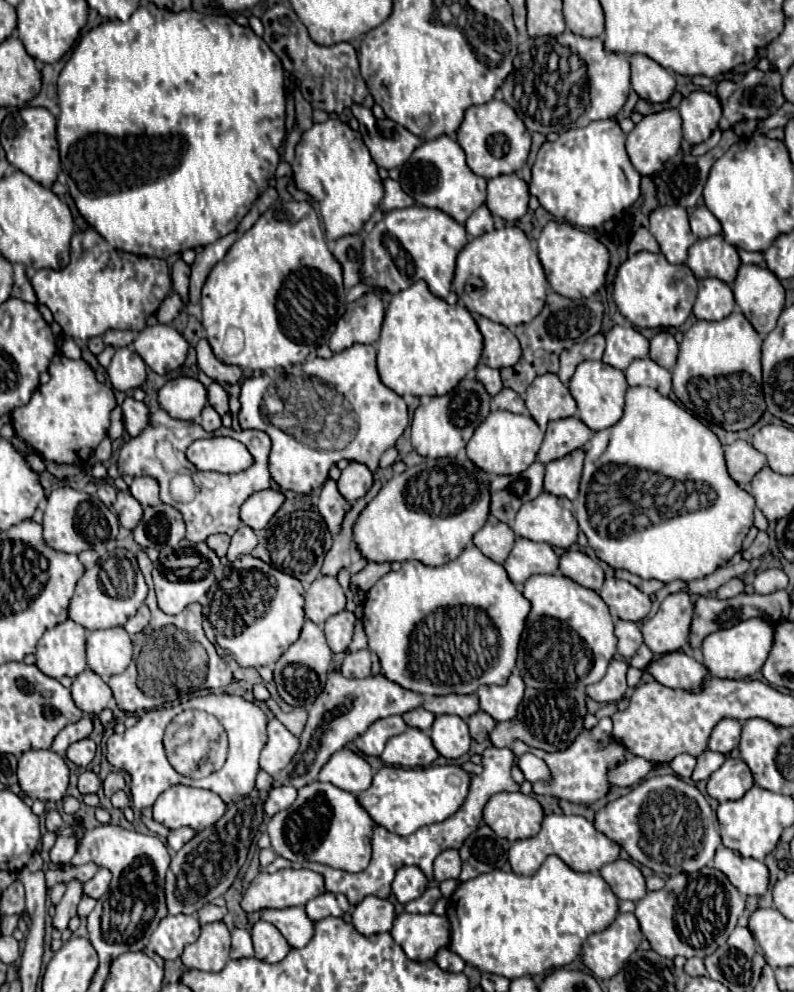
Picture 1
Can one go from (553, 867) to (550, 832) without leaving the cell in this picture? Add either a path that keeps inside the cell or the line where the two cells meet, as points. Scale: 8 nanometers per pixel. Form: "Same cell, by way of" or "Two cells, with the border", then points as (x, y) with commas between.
Two cells, with the border (510, 870), (519, 875), (531, 876), (539, 870), (539, 867), (545, 862), (547, 857), (556, 855), (573, 871), (598, 874)

